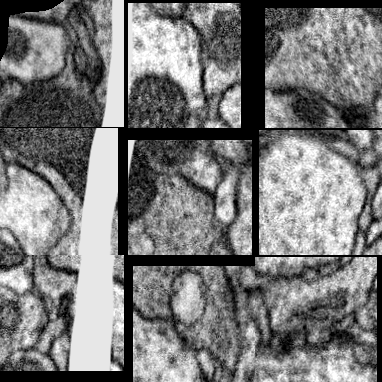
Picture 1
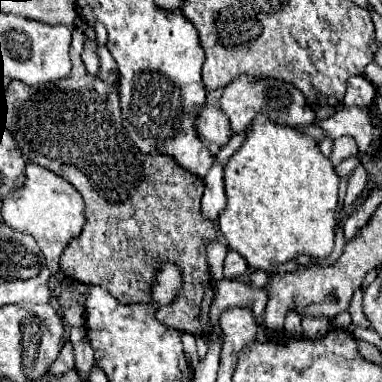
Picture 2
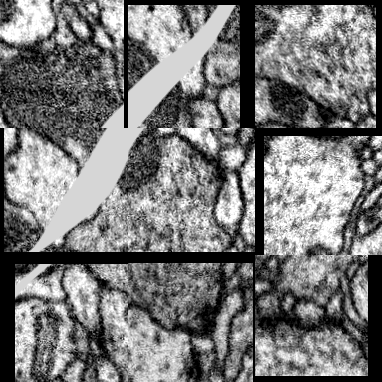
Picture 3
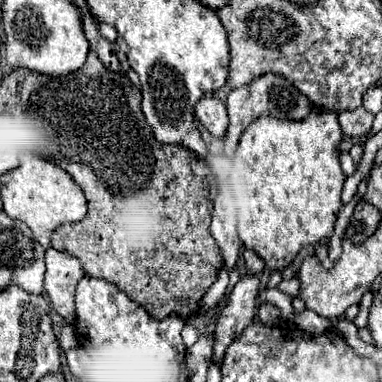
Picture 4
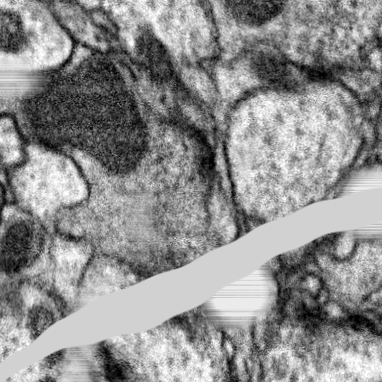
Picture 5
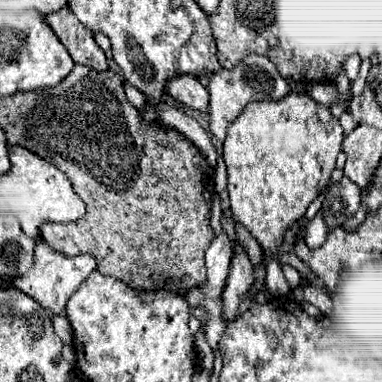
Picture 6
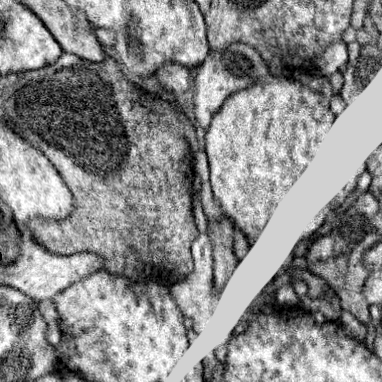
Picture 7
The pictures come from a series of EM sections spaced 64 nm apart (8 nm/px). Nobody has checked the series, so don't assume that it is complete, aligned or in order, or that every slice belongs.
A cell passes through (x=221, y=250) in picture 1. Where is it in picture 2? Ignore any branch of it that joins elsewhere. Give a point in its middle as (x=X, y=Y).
(x=216, y=252)

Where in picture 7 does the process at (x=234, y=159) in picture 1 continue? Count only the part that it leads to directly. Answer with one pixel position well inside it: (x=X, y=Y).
(x=179, y=79)

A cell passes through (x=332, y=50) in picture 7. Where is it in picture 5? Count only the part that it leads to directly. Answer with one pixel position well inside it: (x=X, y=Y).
(x=374, y=61)

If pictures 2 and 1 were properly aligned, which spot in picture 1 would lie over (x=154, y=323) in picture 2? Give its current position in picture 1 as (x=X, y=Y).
(x=174, y=336)

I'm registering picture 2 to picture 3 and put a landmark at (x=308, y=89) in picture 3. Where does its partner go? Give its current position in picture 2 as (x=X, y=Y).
(x=292, y=78)

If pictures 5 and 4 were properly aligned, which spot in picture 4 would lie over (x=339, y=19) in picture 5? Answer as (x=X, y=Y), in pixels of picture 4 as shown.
(x=351, y=55)

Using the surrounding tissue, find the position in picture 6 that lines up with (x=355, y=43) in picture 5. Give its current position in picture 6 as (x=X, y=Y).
(x=338, y=61)

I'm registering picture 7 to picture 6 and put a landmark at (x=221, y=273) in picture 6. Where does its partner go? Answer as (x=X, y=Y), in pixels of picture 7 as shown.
(x=207, y=267)

